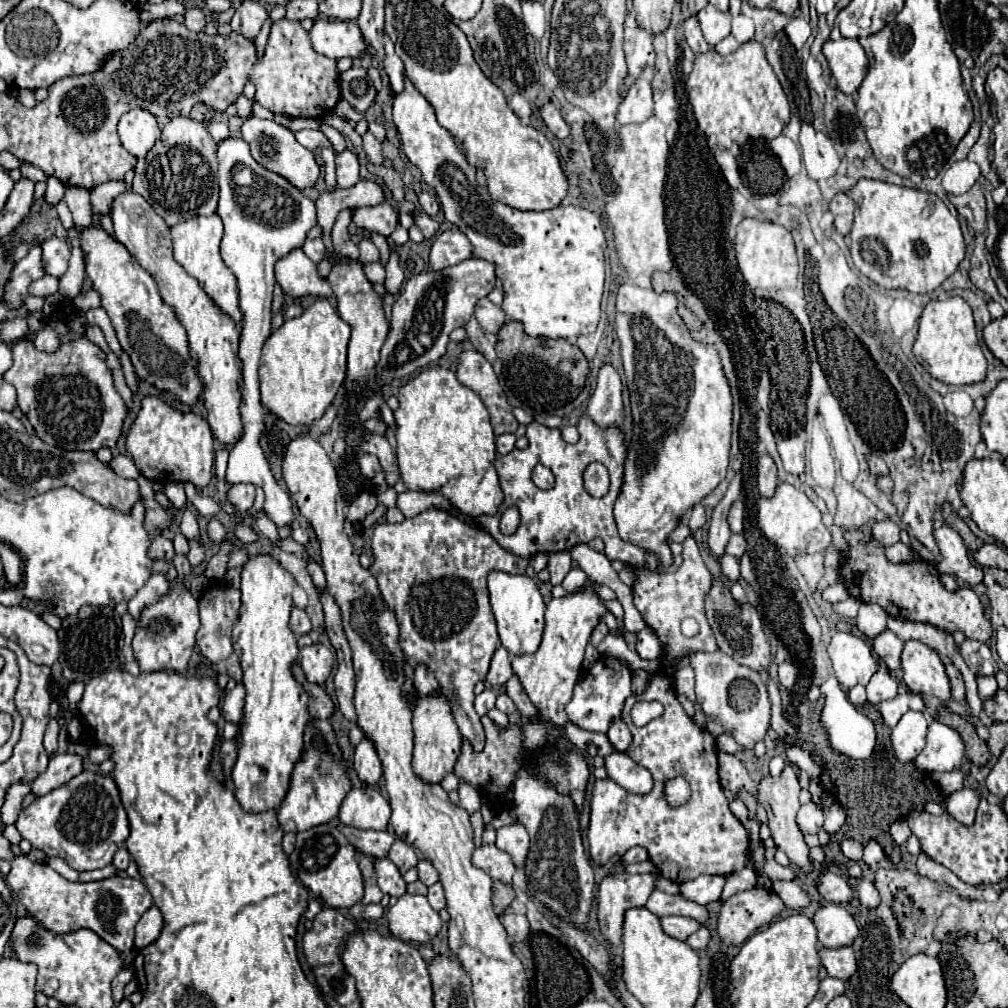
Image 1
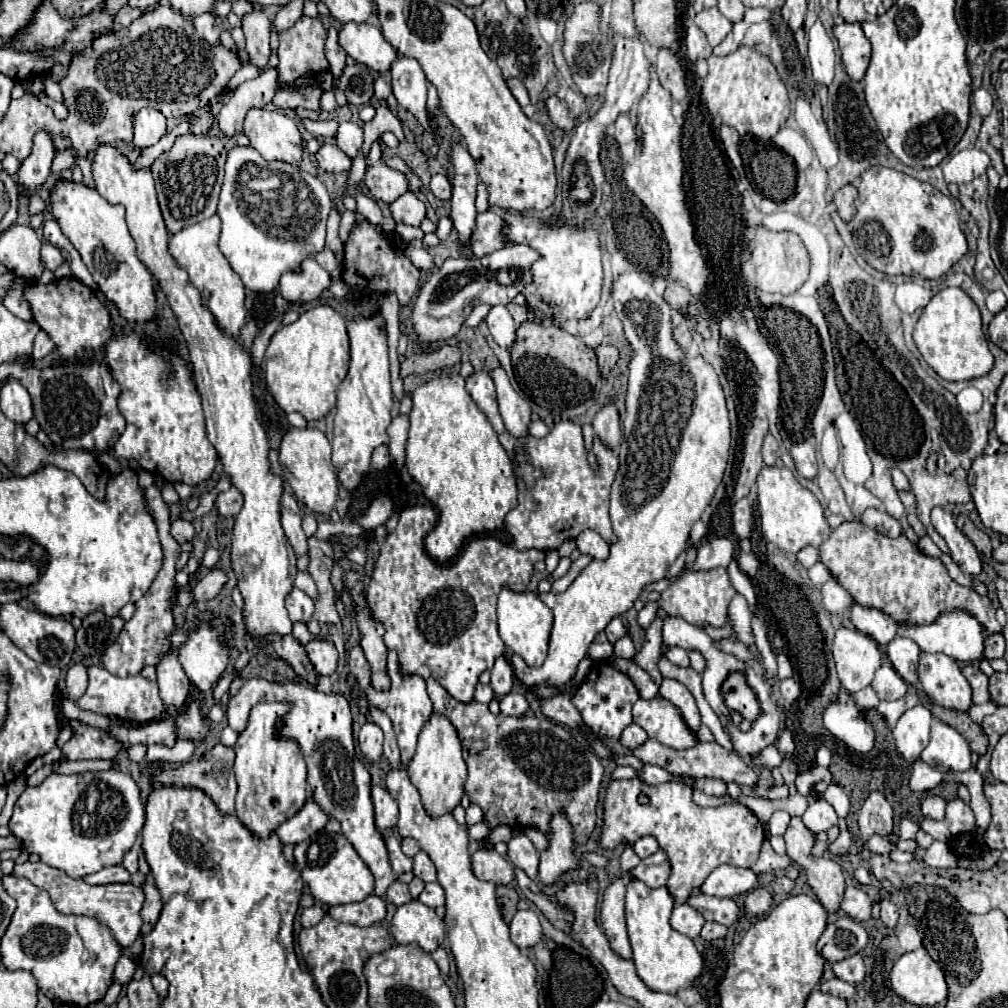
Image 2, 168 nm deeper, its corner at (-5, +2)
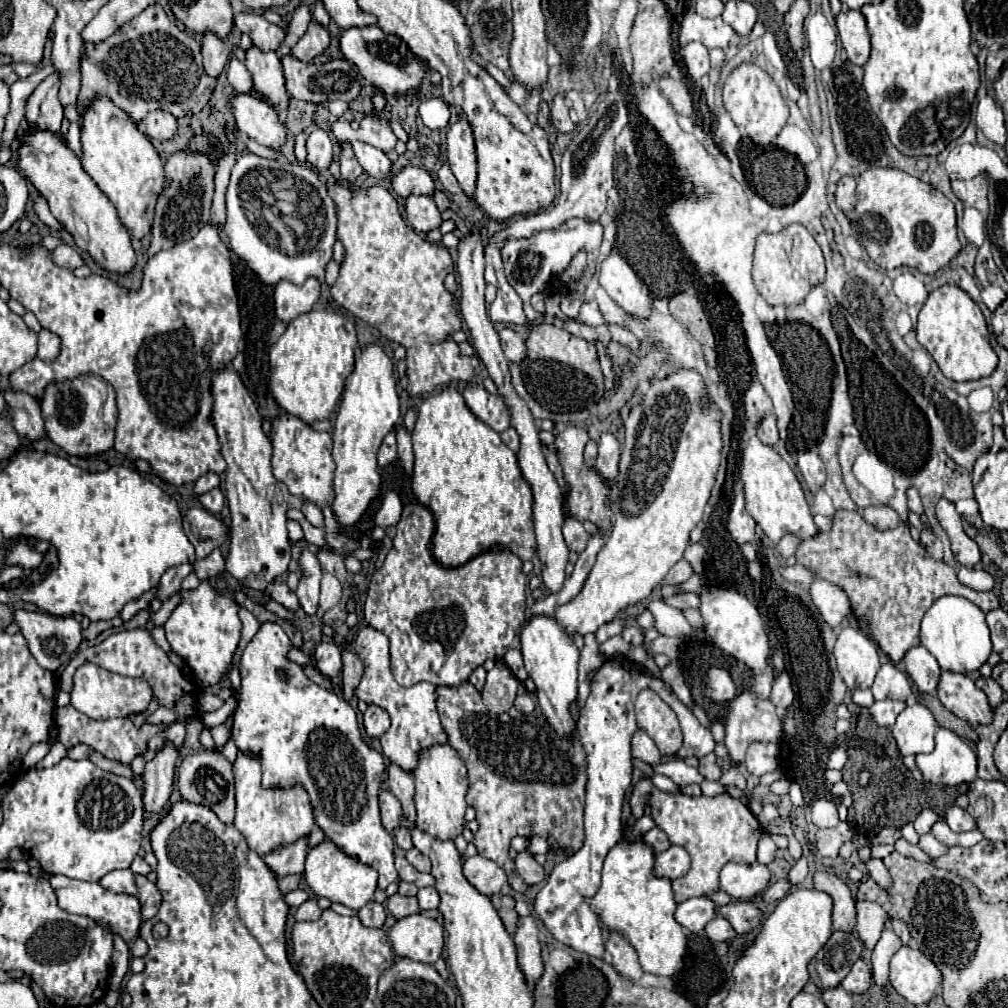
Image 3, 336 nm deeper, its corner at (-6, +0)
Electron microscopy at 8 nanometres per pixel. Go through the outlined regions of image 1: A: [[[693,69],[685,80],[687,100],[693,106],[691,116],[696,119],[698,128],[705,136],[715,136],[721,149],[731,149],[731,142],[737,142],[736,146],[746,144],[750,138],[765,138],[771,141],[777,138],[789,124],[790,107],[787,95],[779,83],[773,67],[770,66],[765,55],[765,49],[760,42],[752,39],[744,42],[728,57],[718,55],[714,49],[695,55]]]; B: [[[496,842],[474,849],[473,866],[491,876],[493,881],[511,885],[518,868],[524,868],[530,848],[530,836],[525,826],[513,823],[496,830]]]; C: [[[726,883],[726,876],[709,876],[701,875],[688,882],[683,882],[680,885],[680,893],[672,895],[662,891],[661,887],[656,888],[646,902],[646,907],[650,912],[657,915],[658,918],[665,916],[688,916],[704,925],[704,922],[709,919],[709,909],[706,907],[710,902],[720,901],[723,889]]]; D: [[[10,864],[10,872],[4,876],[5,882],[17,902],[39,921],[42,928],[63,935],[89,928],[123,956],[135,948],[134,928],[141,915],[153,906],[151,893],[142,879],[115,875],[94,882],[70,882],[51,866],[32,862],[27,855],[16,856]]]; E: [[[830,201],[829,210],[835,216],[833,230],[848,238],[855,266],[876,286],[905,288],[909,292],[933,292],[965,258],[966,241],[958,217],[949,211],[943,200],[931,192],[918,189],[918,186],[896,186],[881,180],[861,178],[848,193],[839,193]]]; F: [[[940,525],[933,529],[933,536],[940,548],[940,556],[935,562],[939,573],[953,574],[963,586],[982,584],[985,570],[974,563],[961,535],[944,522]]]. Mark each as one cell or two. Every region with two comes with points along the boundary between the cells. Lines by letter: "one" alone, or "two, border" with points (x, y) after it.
A: one
B: two, border (494, 845), (504, 851), (517, 868)
C: two, border (680, 892), (684, 897), (705, 905)
D: one
E: two, border (848, 193), (855, 206), (852, 223), (847, 234), (848, 237)
F: one

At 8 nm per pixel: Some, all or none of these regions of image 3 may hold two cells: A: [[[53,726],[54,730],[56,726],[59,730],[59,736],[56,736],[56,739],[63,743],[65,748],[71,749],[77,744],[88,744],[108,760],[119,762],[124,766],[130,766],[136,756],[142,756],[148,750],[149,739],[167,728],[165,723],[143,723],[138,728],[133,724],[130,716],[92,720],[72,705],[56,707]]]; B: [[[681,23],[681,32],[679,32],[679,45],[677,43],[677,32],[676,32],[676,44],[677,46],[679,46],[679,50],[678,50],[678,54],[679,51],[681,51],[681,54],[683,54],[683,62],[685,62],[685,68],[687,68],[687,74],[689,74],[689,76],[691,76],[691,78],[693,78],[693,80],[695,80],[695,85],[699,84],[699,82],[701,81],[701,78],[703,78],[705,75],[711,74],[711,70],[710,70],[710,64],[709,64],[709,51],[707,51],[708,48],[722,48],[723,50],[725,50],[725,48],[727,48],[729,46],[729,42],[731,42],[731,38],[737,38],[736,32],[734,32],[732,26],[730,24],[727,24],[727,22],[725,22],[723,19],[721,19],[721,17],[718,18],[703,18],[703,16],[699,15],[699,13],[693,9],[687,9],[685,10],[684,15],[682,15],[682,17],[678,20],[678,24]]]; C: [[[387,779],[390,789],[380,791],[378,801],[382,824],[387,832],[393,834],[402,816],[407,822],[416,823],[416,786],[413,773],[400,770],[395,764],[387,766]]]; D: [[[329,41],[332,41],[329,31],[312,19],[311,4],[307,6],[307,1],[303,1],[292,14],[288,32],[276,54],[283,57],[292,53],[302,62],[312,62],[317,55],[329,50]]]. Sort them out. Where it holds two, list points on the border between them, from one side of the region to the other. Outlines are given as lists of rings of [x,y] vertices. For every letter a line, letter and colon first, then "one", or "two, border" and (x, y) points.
A: one
B: two, border (679, 48), (691, 41), (699, 41), (707, 48)
C: two, border (390, 789), (390, 792), (401, 804), (403, 815)
D: two, border (313, 20), (306, 27), (302, 36), (290, 48), (290, 52)

